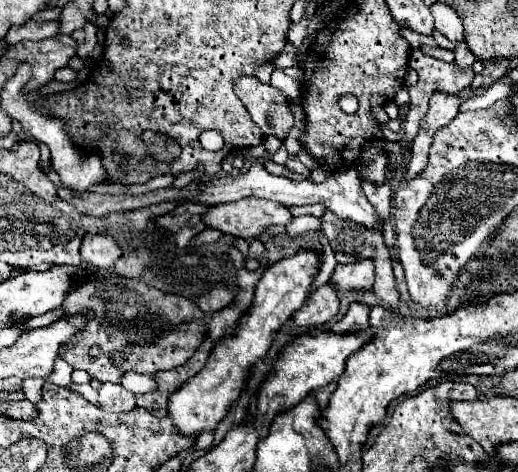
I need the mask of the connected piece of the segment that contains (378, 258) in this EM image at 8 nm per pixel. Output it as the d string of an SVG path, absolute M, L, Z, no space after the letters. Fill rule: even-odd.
M329 210L321 218L321 230L329 238L329 244L331 244L333 252L335 252L335 258L337 258L339 264L359 262L363 258L373 258L375 260L375 284L373 284L373 290L379 296L379 300L383 300L385 308L395 308L399 304L399 292L395 288L395 278L393 278L393 268L391 268L391 254L389 254L389 248L385 246L383 238L377 238L373 232L369 232L367 228L363 228L359 224L339 220Z

